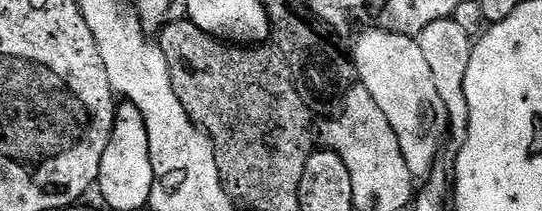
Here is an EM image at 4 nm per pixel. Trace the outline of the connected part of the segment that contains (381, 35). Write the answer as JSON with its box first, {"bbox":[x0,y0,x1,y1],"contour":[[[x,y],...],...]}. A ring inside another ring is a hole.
{"bbox":[352,29,448,176],"contour":[[[377,29],[363,32],[352,50],[357,82],[372,93],[376,105],[380,105],[380,110],[388,117],[388,125],[392,125],[392,133],[396,133],[400,141],[400,153],[404,153],[411,175],[425,176],[435,166],[438,138],[448,131],[444,101],[440,101],[440,89],[436,89],[436,80],[428,69],[428,61],[413,35]]]}

